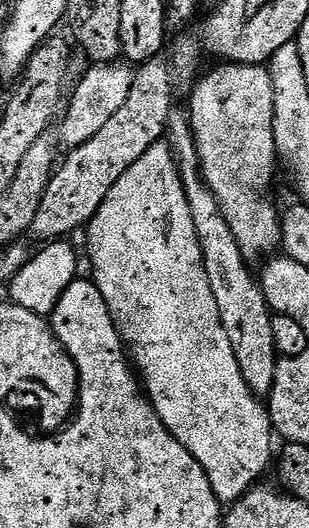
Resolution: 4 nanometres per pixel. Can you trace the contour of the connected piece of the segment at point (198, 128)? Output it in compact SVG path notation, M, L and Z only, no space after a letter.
M230 62L216 66L193 84L187 96L187 115L199 154L201 177L220 202L221 213L227 218L227 226L231 226L239 250L246 261L253 262L256 256L272 253L272 248L281 243L282 217L268 196L273 167L279 164L273 133L275 90L268 67Z

